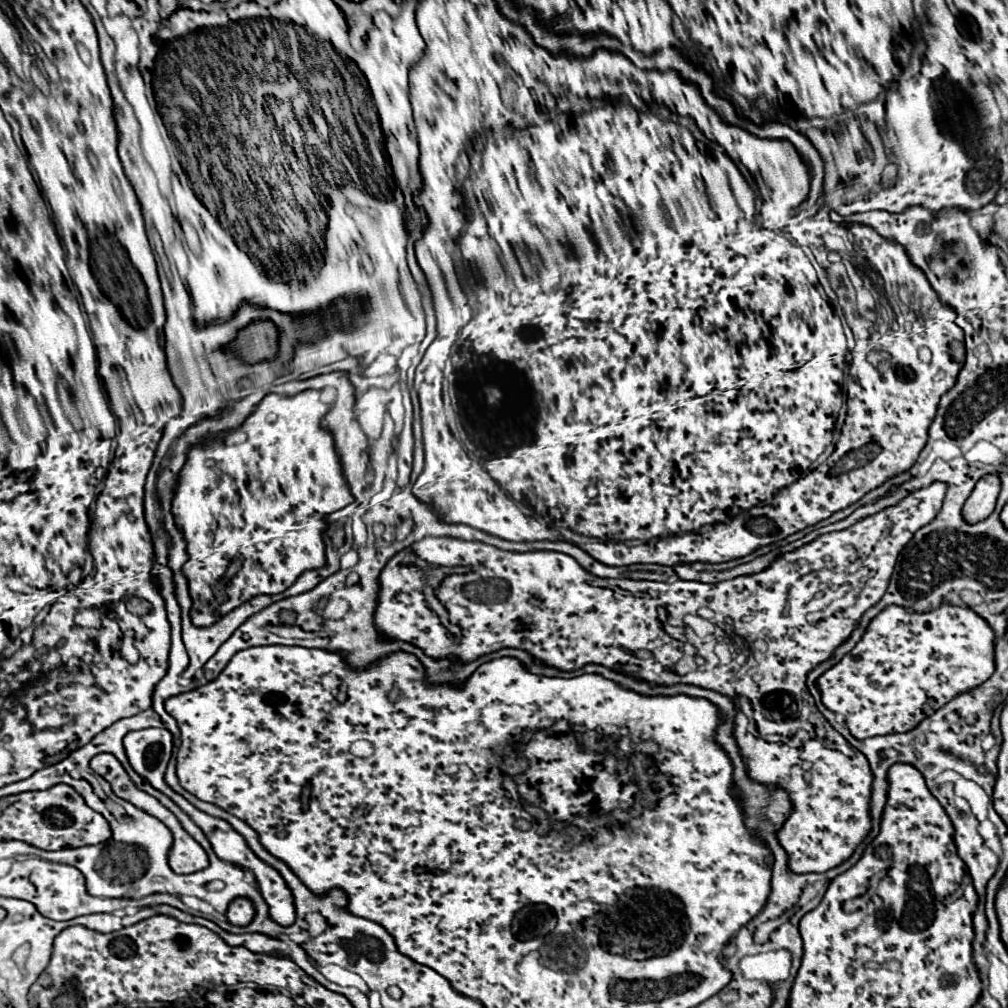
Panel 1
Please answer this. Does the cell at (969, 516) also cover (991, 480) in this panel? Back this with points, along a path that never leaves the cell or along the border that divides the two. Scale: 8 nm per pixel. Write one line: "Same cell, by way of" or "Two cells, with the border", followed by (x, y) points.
Same cell, by way of (983, 505)

